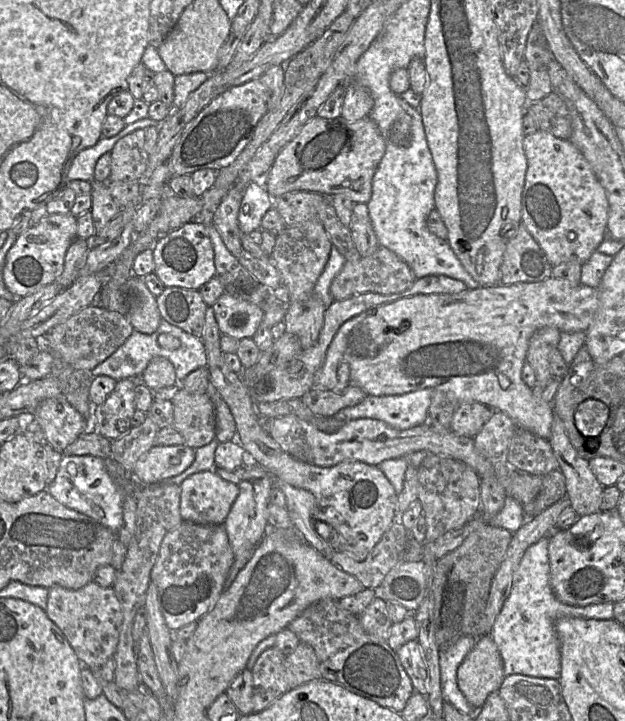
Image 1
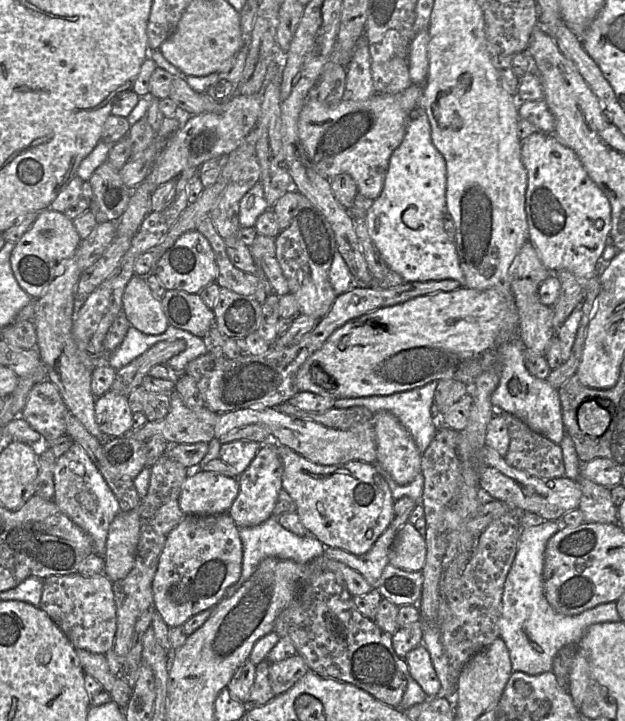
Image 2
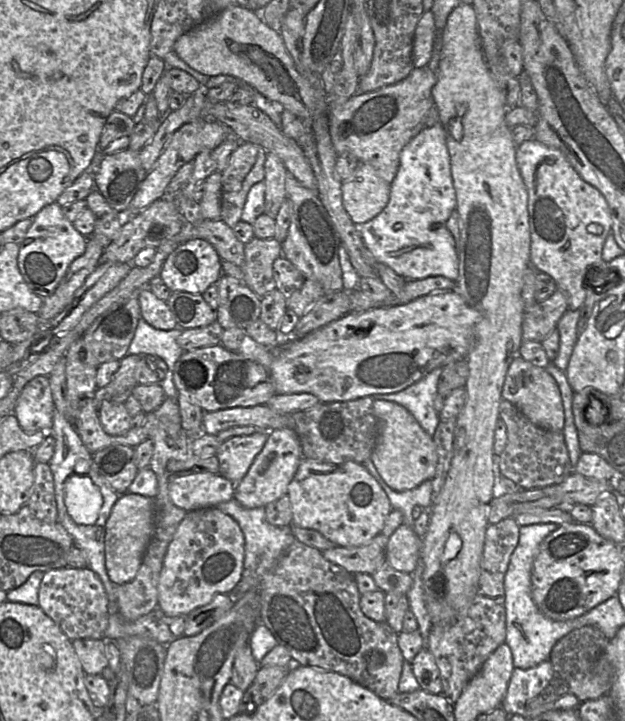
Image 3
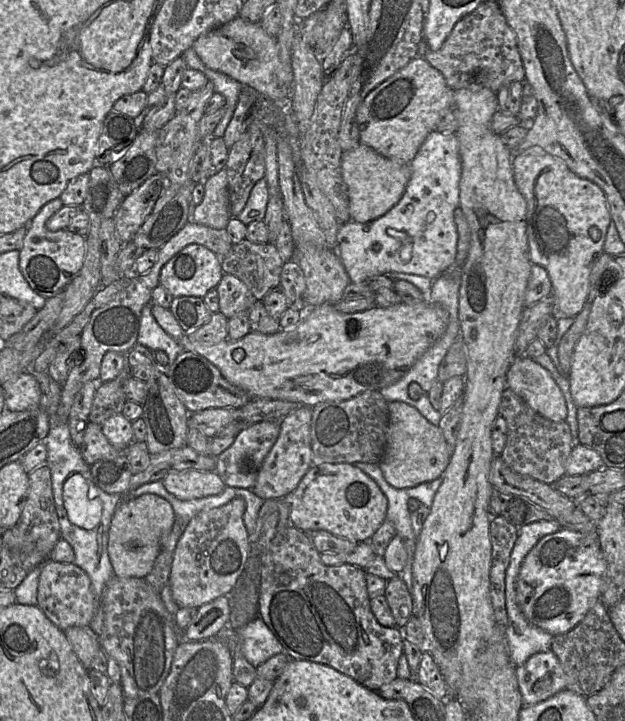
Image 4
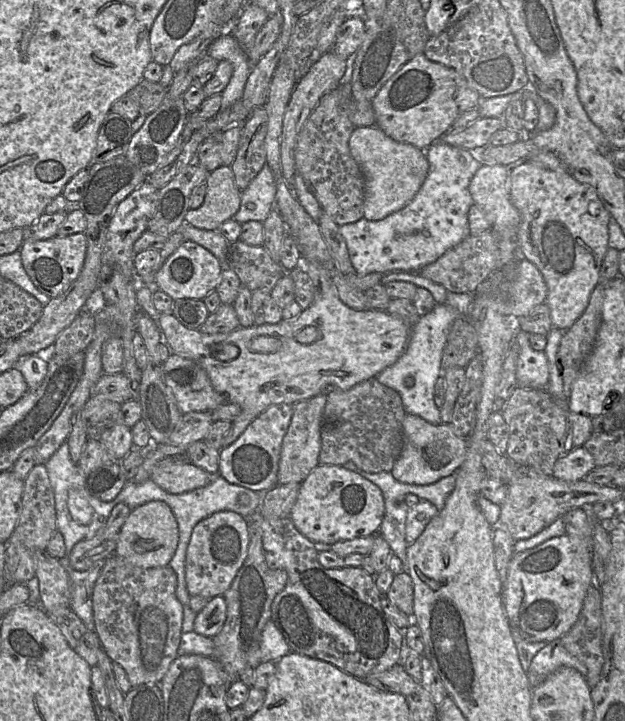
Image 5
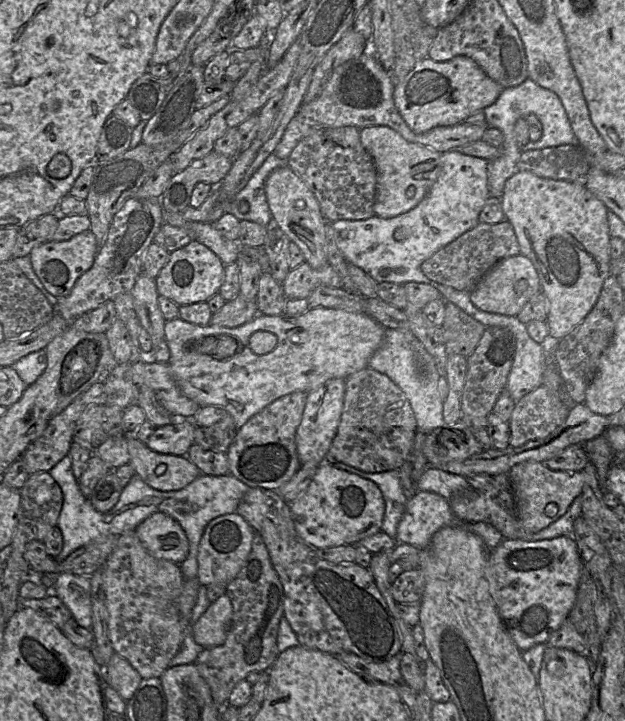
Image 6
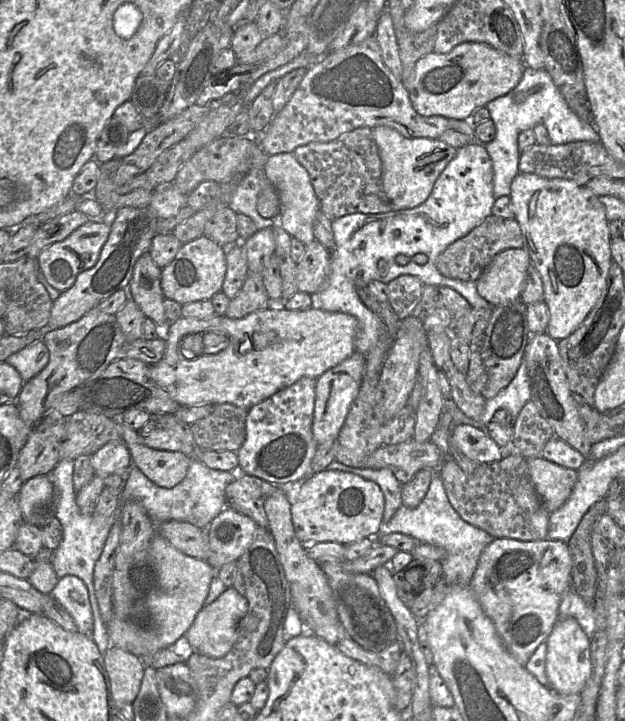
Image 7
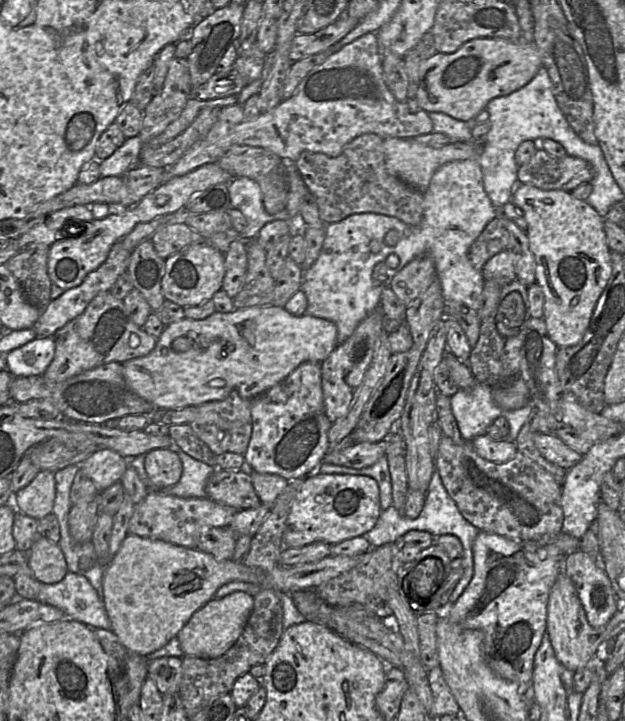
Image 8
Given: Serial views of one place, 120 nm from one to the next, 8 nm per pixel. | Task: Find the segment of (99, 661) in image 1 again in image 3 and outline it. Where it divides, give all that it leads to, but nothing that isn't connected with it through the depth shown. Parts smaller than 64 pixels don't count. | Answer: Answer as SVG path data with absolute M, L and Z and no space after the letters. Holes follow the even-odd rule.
M65 567L44 574L39 589L39 607L72 641L77 639L104 640L109 624L108 597L99 576L89 568Z

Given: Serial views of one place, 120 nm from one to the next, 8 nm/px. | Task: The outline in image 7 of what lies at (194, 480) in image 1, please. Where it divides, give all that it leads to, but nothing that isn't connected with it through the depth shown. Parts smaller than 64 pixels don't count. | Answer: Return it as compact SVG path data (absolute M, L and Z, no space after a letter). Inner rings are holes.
M121 419L118 420L118 426L122 442L130 451L132 465L154 484L170 489L185 479L191 458L181 451L157 450L147 446L140 432L130 428Z

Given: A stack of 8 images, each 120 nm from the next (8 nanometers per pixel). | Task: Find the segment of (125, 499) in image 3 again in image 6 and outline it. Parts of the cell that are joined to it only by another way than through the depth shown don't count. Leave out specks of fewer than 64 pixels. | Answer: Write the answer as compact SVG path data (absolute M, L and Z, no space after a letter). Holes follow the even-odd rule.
M154 513L134 530L144 547L156 558L180 565L188 556L189 541L179 522Z

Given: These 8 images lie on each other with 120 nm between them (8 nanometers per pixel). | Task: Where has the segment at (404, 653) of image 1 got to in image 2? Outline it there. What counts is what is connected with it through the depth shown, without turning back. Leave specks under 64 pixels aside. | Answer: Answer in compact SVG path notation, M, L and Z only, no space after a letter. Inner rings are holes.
M421 643L405 657L410 676L420 685L427 697L440 694L440 682L434 670L429 652Z

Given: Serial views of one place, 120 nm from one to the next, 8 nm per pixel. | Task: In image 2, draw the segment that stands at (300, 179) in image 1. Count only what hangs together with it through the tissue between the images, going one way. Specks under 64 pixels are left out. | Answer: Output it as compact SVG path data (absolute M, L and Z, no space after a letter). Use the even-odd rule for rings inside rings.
M412 84L397 94L376 93L365 101L343 99L336 106L327 106L317 97L310 96L304 103L298 120L301 146L321 176L332 180L337 175L349 174L356 182L358 194L374 201L383 190L390 157L405 137L410 113L420 106L422 96L423 85L418 84Z

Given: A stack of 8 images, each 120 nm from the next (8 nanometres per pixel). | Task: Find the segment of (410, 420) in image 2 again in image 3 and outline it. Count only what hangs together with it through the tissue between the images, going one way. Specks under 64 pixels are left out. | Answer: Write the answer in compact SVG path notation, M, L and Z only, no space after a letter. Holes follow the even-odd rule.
M435 368L419 381L399 392L366 397L403 406L413 415L422 429L432 436L440 422L438 413L434 410L434 399L441 371L442 368Z

